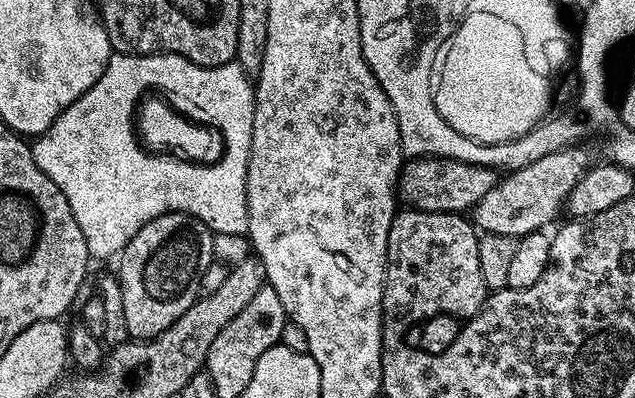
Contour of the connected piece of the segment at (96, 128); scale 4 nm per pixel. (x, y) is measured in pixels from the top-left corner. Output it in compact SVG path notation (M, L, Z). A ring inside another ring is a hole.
M116 53L109 59L102 77L98 77L95 85L68 106L33 142L36 144L31 144L32 160L38 169L42 169L42 173L46 173L46 177L50 177L50 181L54 181L54 185L58 185L62 197L66 197L70 213L74 213L74 221L78 221L78 229L82 229L88 254L93 260L119 256L134 233L142 229L142 225L173 213L197 219L217 236L244 237L248 234L246 173L255 108L253 80L238 62L203 67L181 55ZM148 83L160 83L164 91L174 93L177 105L184 107L184 111L192 111L196 119L212 119L212 123L220 123L220 127L224 127L224 135L228 135L228 159L224 159L220 167L212 167L212 171L196 171L192 167L183 167L181 163L168 163L168 159L144 159L144 155L132 147L132 135L128 135L128 111L132 111L132 99L136 99L136 91L140 91L140 87L148 87Z

